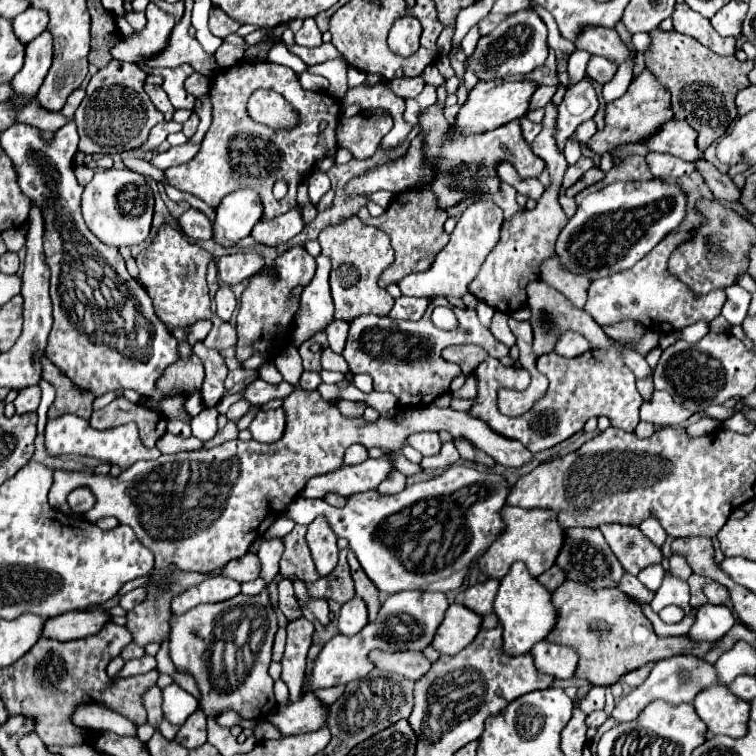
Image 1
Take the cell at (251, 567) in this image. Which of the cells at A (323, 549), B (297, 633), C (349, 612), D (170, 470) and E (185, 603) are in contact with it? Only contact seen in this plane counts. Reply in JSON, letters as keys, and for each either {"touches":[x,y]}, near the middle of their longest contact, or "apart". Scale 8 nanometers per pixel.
{"A":"apart","B":"apart","C":"apart","D":{"touches":[233,559]},"E":{"touches":[231,578]}}

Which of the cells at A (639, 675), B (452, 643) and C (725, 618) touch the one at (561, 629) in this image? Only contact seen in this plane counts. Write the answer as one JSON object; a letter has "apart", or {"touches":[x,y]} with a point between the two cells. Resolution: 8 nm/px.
{"A":{"touches":[635,669]},"B":"apart","C":{"touches":[700,640]}}

